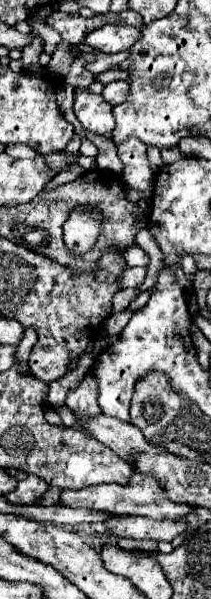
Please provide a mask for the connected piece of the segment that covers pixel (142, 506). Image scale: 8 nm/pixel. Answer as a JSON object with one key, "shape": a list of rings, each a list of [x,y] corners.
{"shape":[[[136,473],[130,479],[130,485],[94,485],[94,487],[76,489],[76,491],[62,489],[60,503],[68,507],[86,507],[86,509],[102,511],[106,515],[144,515],[150,519],[180,519],[192,511],[192,507],[188,505],[172,503],[164,495],[158,481],[154,481],[152,477],[142,477],[140,473]]]}

